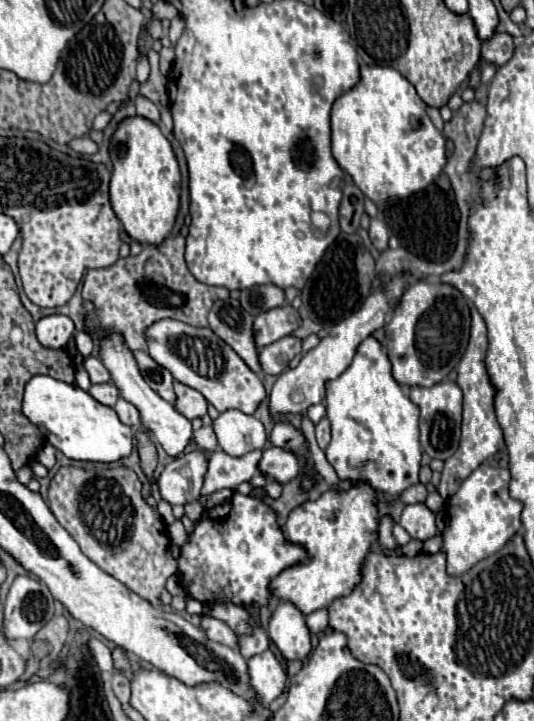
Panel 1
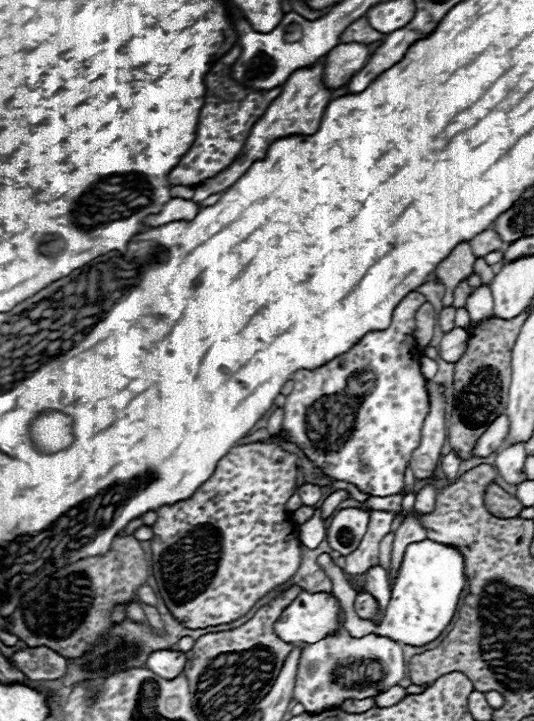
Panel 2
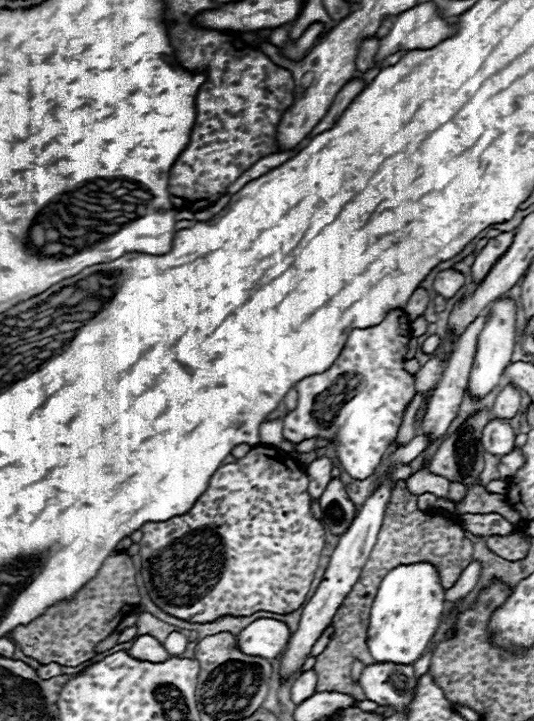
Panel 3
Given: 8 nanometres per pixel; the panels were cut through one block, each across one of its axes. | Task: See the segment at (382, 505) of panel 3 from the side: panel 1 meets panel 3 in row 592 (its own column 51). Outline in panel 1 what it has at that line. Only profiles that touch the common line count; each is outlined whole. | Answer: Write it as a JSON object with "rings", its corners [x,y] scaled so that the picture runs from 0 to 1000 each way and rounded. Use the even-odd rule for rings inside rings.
{"rings":[[[120,436],[82,438],[67,447],[67,466],[86,483],[120,483],[139,463],[139,447]]]}

